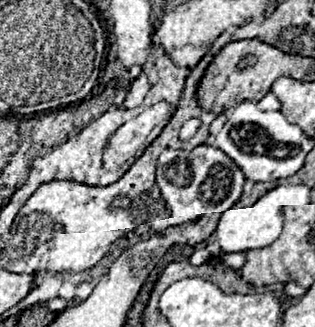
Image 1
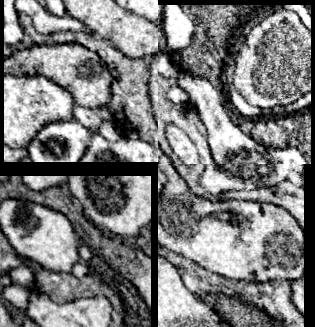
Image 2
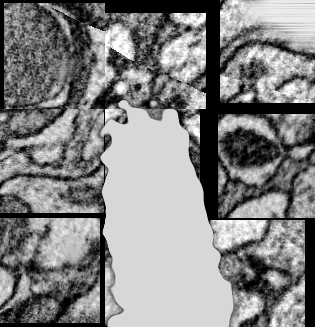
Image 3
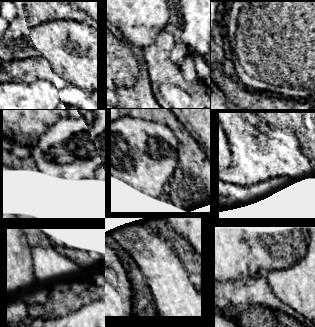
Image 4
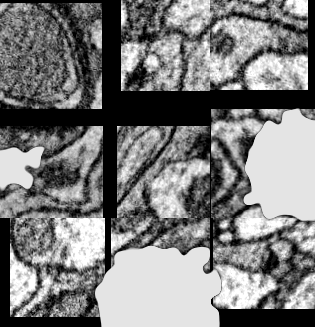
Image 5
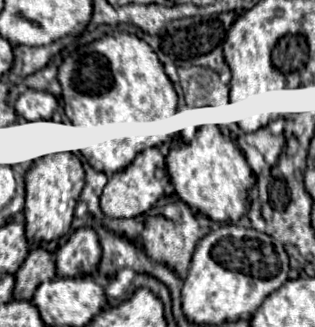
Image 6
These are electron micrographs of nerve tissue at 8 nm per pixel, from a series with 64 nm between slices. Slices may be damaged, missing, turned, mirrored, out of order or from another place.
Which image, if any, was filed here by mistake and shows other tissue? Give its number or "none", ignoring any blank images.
6

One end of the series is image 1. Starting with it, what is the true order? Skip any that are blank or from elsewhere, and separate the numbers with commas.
1, 4, 3, 5, 2

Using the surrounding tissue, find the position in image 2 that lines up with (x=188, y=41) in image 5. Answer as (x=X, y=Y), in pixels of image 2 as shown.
(x=144, y=66)

